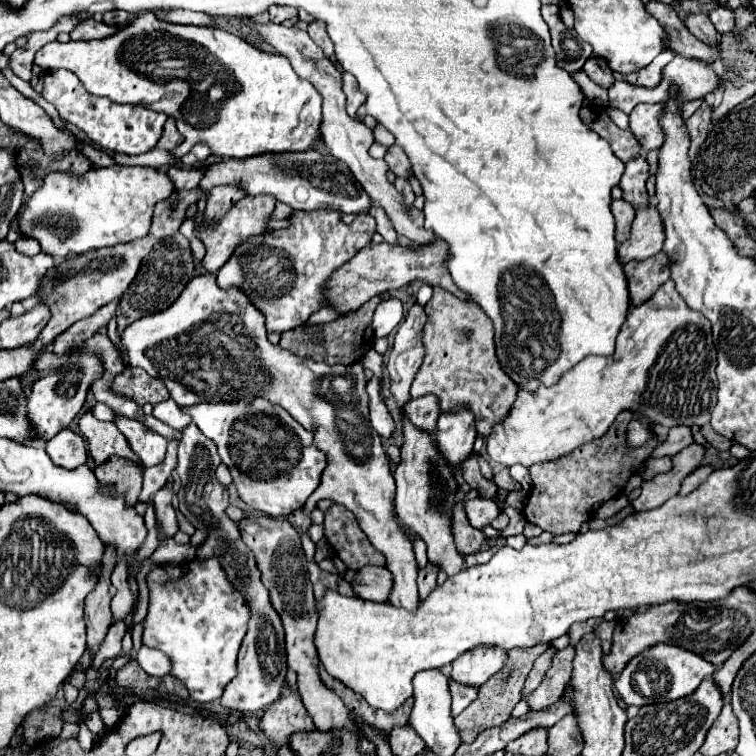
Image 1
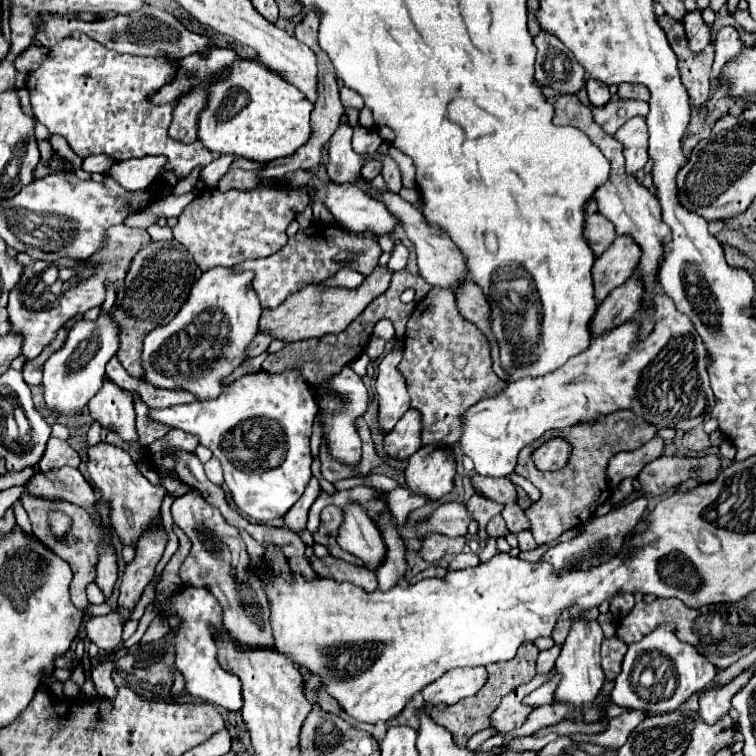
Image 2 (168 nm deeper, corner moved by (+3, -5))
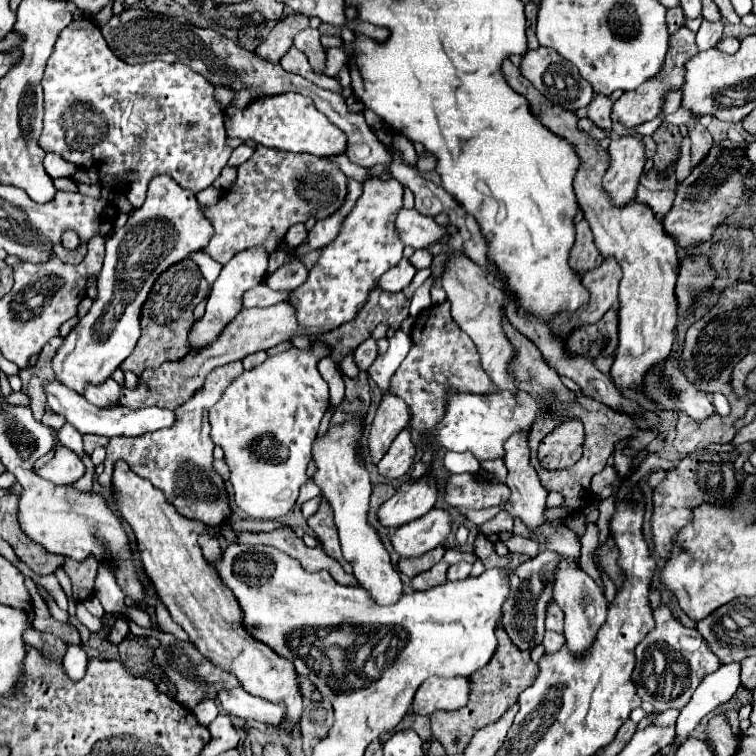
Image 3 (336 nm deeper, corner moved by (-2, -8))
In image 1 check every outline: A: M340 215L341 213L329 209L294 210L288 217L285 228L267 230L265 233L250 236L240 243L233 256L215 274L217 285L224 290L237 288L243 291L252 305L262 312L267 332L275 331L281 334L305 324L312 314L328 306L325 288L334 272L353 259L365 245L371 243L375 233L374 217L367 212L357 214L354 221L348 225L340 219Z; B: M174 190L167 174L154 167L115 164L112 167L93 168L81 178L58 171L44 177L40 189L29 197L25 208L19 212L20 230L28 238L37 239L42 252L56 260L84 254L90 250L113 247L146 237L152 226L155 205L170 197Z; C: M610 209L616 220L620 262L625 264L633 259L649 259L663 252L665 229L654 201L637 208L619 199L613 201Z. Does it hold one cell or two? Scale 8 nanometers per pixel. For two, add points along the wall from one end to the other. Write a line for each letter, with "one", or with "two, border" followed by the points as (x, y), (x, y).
A: one
B: one
C: two, border (636, 207), (630, 235), (619, 244)

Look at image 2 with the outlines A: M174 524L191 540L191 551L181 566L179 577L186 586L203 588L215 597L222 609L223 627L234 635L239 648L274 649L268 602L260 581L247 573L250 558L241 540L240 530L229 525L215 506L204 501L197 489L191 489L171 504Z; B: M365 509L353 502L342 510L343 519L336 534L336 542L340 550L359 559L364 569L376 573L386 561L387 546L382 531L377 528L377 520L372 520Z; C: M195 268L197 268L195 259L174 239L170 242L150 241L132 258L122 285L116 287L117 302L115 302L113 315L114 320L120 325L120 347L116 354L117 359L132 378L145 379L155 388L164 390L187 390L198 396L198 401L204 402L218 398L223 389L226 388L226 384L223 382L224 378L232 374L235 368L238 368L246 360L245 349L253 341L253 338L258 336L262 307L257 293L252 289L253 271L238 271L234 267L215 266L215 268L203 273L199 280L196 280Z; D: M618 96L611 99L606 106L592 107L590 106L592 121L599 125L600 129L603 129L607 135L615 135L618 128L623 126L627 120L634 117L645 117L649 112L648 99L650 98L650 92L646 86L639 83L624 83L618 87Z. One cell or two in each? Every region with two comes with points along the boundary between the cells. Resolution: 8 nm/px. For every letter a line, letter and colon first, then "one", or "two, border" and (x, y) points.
A: one
B: one
C: two, border (196, 280), (174, 318), (154, 328), (143, 339), (140, 359), (144, 378)
D: two, border (617, 96), (623, 99), (646, 101)

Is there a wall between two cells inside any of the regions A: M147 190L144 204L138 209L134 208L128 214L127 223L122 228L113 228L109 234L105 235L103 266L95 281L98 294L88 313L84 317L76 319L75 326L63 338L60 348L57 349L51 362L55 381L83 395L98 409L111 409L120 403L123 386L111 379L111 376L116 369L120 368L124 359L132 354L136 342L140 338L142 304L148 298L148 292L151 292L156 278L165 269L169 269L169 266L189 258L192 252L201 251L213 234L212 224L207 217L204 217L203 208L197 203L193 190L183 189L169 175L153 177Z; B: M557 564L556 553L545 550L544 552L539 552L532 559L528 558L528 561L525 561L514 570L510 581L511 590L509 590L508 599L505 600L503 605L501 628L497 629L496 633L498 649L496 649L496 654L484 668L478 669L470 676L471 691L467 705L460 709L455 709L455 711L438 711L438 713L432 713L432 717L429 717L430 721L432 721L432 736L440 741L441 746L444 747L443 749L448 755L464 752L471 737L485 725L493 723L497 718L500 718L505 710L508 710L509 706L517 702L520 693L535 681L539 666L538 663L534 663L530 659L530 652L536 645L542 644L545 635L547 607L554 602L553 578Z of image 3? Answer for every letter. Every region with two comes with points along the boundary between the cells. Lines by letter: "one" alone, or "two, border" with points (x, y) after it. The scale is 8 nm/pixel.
A: two, border (110, 378), (106, 378), (99, 384), (91, 385), (83, 395)
B: two, border (501, 628), (517, 647), (530, 651)

